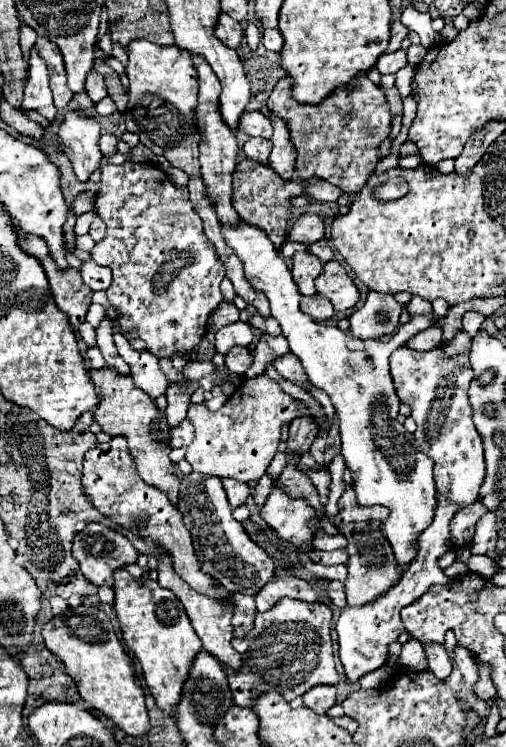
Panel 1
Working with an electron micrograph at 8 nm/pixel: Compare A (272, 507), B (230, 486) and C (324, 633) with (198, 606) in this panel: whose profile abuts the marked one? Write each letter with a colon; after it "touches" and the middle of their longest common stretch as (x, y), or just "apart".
A: apart
B: apart
C: touches (239, 657)

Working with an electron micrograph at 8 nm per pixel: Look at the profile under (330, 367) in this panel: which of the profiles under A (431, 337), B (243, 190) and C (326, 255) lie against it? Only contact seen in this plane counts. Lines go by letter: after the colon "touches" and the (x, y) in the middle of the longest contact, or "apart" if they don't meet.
A: touches (418, 332)
B: touches (263, 231)
C: apart

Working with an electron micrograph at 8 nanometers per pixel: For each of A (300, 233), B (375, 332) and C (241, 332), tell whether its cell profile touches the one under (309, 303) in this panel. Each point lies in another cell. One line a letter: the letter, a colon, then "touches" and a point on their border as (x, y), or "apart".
A: apart
B: apart
C: apart

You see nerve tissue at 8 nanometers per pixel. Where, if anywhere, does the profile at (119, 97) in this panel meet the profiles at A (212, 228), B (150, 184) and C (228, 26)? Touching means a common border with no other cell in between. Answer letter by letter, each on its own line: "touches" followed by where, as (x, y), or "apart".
A: touches (126, 103)
B: apart
C: apart

